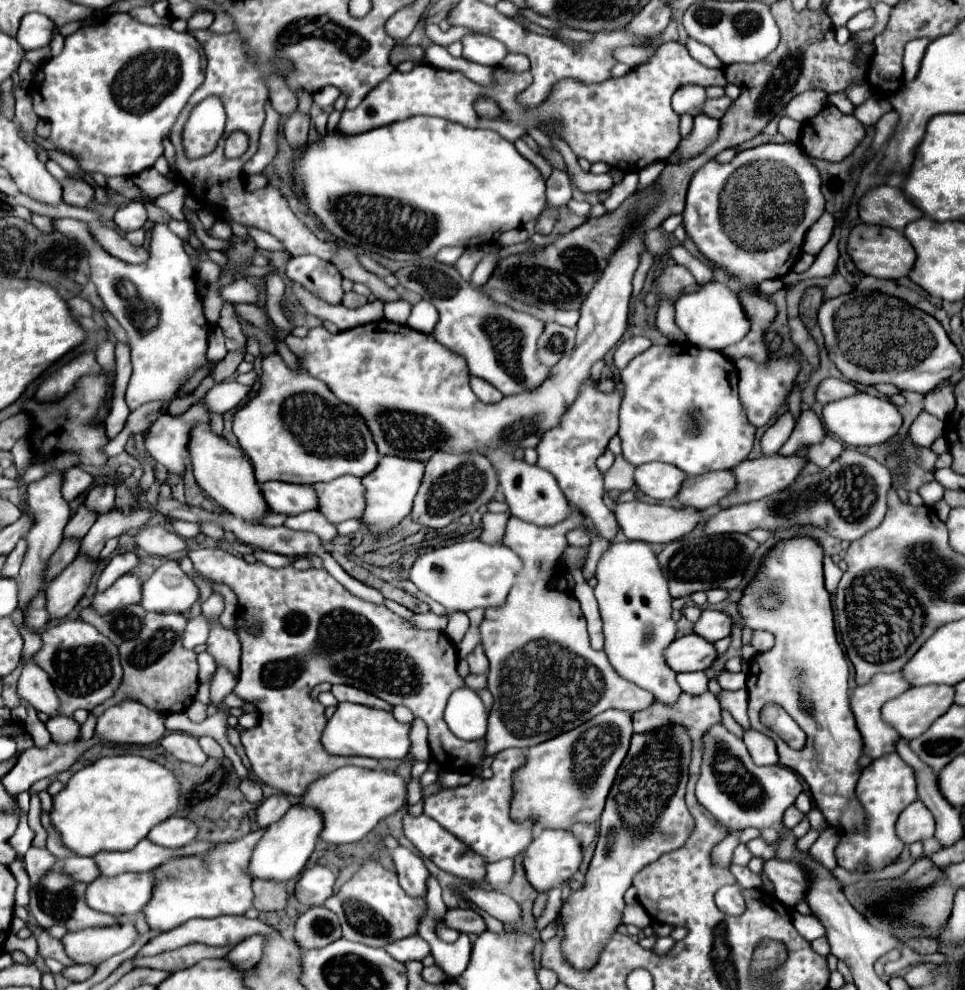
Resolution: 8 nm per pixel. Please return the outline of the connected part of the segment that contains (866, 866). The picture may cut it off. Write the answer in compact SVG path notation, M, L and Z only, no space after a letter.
M888 754L874 760L860 774L860 780L856 784L856 798L864 808L866 824L862 826L862 830L840 834L840 842L836 846L836 860L840 866L852 872L880 872L882 868L890 866L904 848L894 832L894 822L908 804L918 800L916 776L912 774L912 766L904 764L898 754Z

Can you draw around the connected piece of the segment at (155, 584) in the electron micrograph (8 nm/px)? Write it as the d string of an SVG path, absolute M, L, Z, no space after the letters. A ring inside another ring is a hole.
M174 560L164 562L142 586L140 606L152 612L184 612L198 598L198 588Z

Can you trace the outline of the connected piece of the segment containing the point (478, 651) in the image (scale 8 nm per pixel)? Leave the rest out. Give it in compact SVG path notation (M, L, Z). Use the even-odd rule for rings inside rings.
M480 644L472 650L472 654L468 654L466 662L468 662L468 666L470 666L472 672L482 672L482 674L486 674L486 670L488 670L488 658L484 656L484 650L482 650Z

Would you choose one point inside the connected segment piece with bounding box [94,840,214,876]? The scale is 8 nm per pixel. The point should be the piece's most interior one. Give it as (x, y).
(145, 856)

